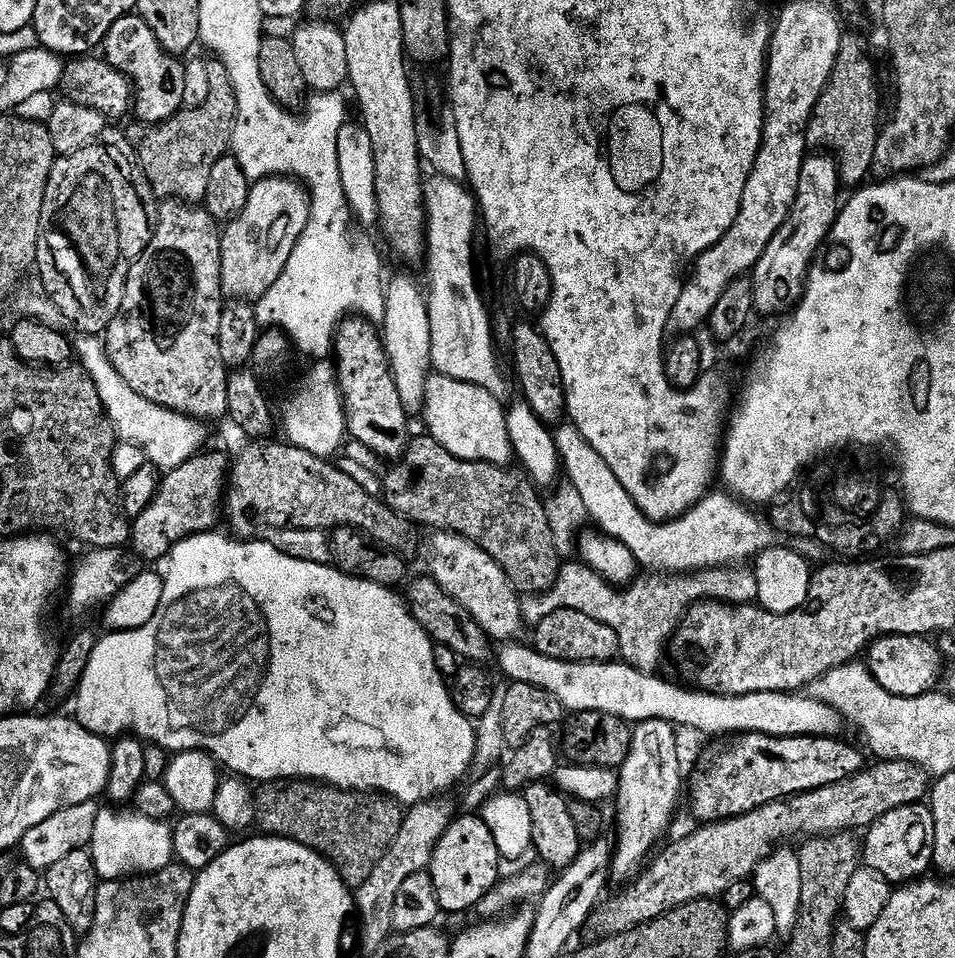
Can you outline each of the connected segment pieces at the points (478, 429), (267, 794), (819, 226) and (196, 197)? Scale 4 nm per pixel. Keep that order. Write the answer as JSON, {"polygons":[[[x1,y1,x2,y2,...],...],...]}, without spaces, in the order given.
{"polygons":[[[429,375,422,409,424,424,428,427,425,428,427,435,438,441,446,451,457,456,459,460,477,460,483,464,498,464,501,466,511,465,514,457,510,434,506,430,508,417,505,405,502,406,500,403,501,401,497,397,490,395,489,392,478,386,470,386,466,382,452,380,449,376]],[[278,780,275,782,264,782,255,789,256,794,256,822,255,827,259,829,263,835,277,836,283,840,289,840,290,842,298,842,302,846,307,848,313,848,317,854,326,857,333,866,338,870,338,874,344,880,344,885,347,888,357,890,363,883,370,878,370,874,374,873,374,868,378,866,382,858,386,857,387,851,394,845,394,840,398,837,398,832,402,830,405,809,401,805,397,804,395,800,391,800,389,796,382,796,379,794,373,794,371,792,358,792,351,793,347,788,333,788,331,784,323,782,313,782,311,780]],[[828,154,812,155,805,159,802,166,792,212,786,218,782,230,774,234,770,246,766,246,762,258,750,273,756,310,762,316,783,317,800,303,808,282,808,274,812,271,818,253,825,247,836,217,840,214,842,185,836,161]],[[212,58,207,63,206,71,210,81,210,94,206,102,197,108,184,108,169,120,151,125,147,129,148,133,141,140,138,140,140,147,139,165,147,169,148,182,155,185,157,197,182,200,186,204,199,205,206,198,210,172,214,169,214,164,222,157,229,155,232,131,236,125,234,86,230,82,230,70,226,70,226,66,221,60]]]}

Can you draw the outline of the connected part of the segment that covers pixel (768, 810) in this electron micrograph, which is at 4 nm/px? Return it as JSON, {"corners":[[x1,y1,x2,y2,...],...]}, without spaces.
{"corners":[[905,760,879,761,874,764,874,767,871,765,858,775,835,783,834,786,820,787,818,790,804,792,787,800,776,800,734,819,717,821,712,825,701,825,696,832,670,845,664,852,662,850,651,861,652,866,650,864,630,886,635,885,629,893,624,892,614,900,610,898,598,904,582,929,582,936,585,936,583,939,592,942,605,936,617,936,618,933,626,933,638,925,653,921,654,918,669,913,678,906,692,901,723,897,728,888,736,882,749,879,755,873,757,865,771,855,778,845,791,843,790,840,796,836,802,842,850,832,853,831,852,828,867,829,890,810,902,805,921,803,929,792,930,776,923,768]]}

